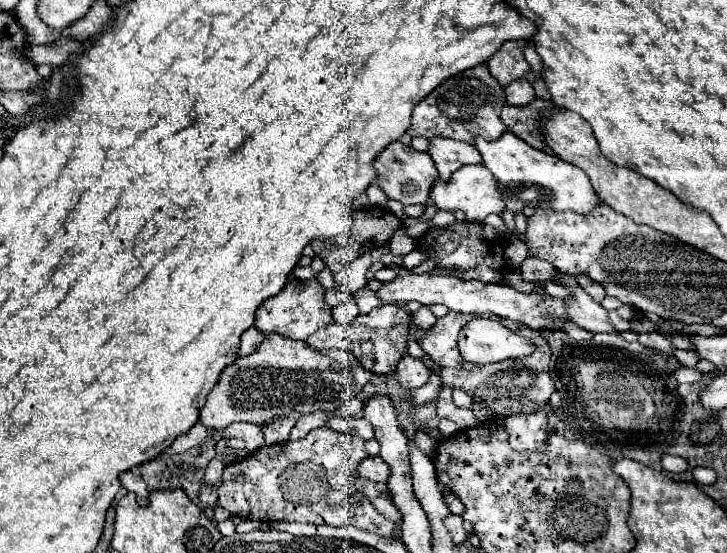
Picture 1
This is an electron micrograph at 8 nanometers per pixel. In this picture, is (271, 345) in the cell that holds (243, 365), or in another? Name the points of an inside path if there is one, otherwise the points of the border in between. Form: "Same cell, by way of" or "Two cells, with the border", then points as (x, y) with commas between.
Same cell, by way of (248, 364)

